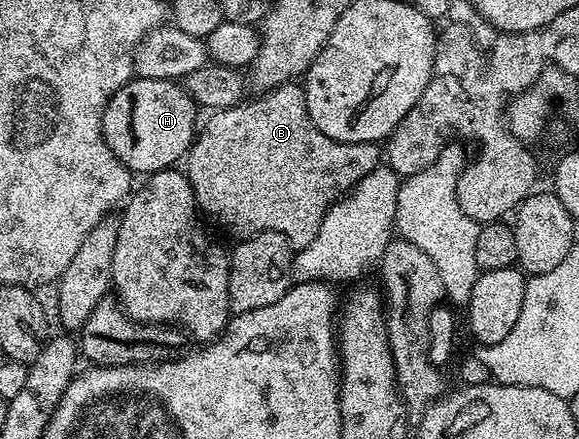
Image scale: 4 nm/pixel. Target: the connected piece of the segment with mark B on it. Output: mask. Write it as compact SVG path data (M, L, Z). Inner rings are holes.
M290 82L287 84L281 84L278 88L274 88L272 90L266 91L264 94L258 95L261 96L258 100L250 99L248 102L242 102L237 104L233 108L228 108L227 110L219 110L218 112L212 113L208 118L209 121L204 121L203 127L198 131L192 146L190 146L187 153L187 165L189 164L189 168L187 167L187 175L189 177L189 181L191 182L191 186L193 187L193 193L195 194L195 198L197 199L197 207L200 209L202 213L206 217L209 216L213 220L218 220L219 223L222 224L223 227L226 228L227 231L230 232L231 235L237 236L233 238L244 238L246 236L254 236L255 234L259 234L260 232L281 232L286 236L289 240L289 245L292 246L293 249L298 250L300 248L305 248L311 245L311 242L314 241L315 236L319 233L320 223L323 222L324 216L327 214L328 210L337 200L340 200L341 197L348 195L349 192L353 191L353 188L356 184L364 178L365 175L371 174L373 170L382 163L383 158L381 158L380 147L377 144L352 144L351 142L335 142L335 138L327 138L327 134L323 134L323 130L319 130L314 126L311 122L311 118L307 114L307 98L305 97L304 87L300 83Z

